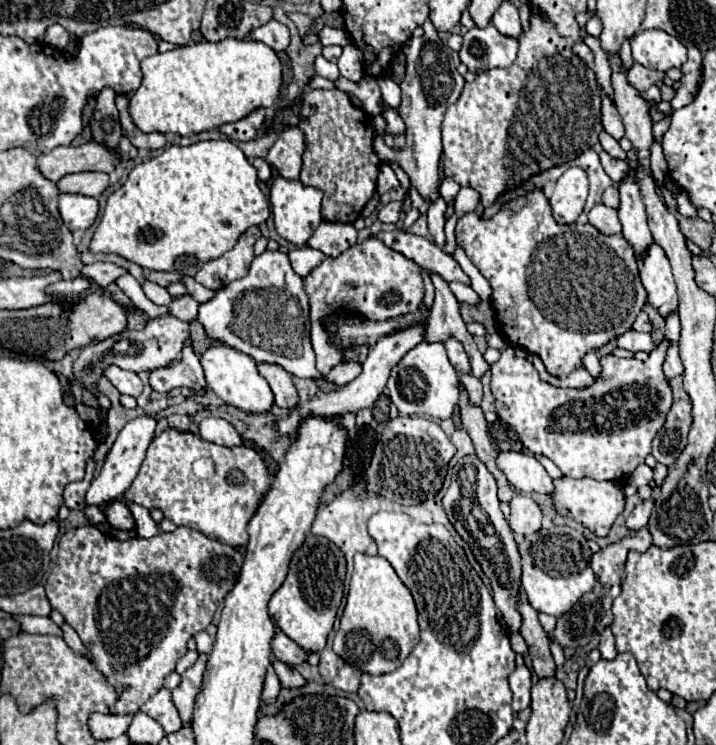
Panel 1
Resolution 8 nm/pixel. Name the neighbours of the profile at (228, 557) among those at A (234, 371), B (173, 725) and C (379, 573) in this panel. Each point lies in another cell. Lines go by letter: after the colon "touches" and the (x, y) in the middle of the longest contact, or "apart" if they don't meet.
A: apart
B: touches (149, 698)
C: apart

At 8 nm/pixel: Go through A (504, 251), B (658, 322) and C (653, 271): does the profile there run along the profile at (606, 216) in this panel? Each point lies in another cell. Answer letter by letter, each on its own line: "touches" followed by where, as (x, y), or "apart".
A: touches (599, 230)
B: apart
C: apart

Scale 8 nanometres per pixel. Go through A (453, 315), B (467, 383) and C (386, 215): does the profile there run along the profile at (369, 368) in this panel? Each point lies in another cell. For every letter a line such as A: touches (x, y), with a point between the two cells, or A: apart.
A: touches (424, 333)
B: apart
C: apart

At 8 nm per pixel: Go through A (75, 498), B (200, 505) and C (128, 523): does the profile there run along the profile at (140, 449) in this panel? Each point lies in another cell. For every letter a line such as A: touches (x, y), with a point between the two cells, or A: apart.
A: touches (88, 489)
B: touches (138, 469)
C: touches (112, 502)

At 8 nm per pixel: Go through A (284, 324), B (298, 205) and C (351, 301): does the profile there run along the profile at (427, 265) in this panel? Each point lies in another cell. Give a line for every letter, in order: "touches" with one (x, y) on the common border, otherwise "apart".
A: apart
B: apart
C: touches (398, 252)

